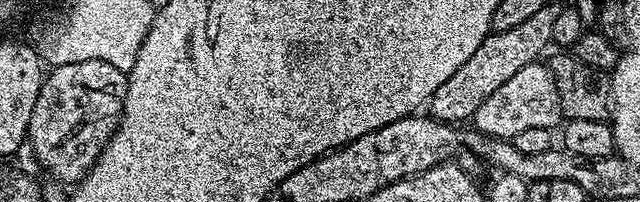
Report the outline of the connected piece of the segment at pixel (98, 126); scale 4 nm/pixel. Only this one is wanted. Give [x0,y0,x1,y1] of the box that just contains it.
[27,60,128,184]

